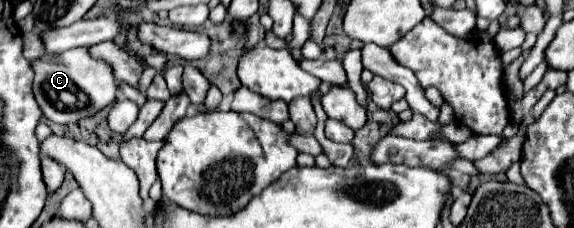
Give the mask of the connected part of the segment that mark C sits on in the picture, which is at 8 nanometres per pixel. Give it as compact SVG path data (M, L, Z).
M71 48L53 56L43 56L31 62L35 72L33 92L37 98L37 104L43 110L43 116L47 120L59 122L59 124L71 124L79 122L81 118L93 116L107 104L111 104L117 94L117 80L113 78L113 72L109 70L109 64L93 60L87 52L87 48Z

